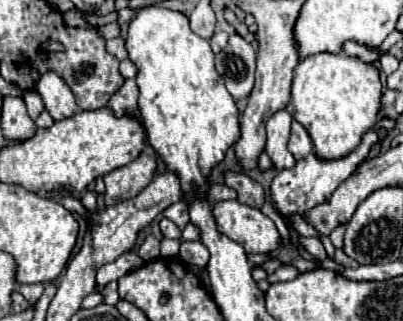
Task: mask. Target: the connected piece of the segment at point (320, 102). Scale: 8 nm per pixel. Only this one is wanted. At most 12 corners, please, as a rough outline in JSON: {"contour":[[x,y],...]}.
{"contour":[[317,53],[295,67],[293,117],[343,157],[377,121],[375,63]]}

